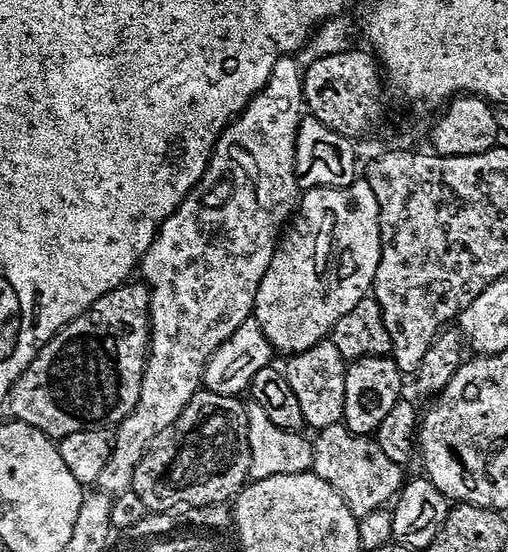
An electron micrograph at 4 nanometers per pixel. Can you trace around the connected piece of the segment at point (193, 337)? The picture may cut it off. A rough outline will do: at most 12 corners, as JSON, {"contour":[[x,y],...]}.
{"contour":[[279,58],[139,261],[147,367],[114,496],[252,317],[301,194]]}

